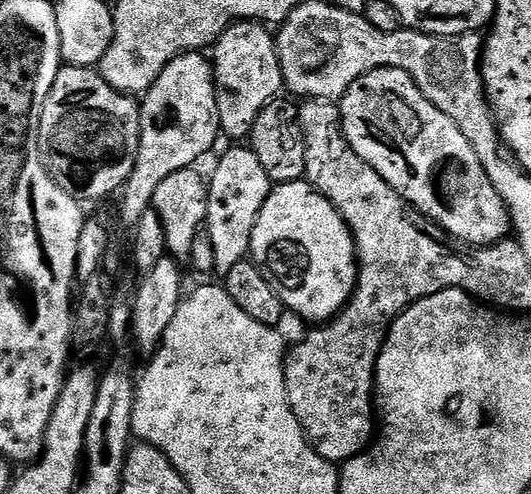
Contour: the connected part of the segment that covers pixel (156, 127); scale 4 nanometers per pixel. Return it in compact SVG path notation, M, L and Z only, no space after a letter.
M202 51L181 53L161 70L151 89L142 93L139 105L141 138L135 155L135 169L121 189L123 205L119 208L128 226L148 212L157 186L161 186L173 170L198 165L198 160L214 146L215 139L220 139L215 69L212 61L203 56L206 55Z

